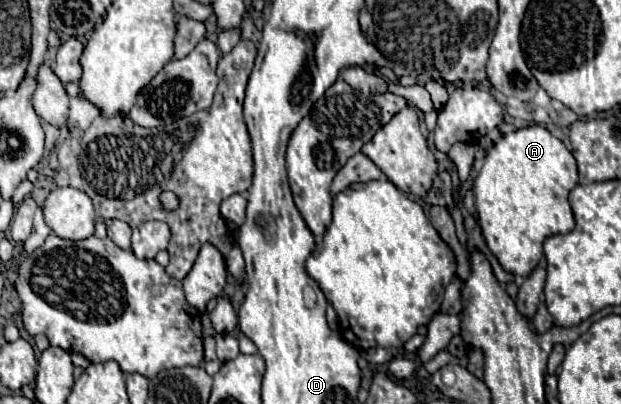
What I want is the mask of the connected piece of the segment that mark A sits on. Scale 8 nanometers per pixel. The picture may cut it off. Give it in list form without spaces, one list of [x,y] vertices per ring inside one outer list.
[[[529,125],[513,133],[503,135],[499,143],[487,153],[485,163],[475,177],[475,205],[479,213],[479,223],[487,247],[497,257],[501,267],[513,275],[527,277],[543,257],[543,241],[549,235],[569,233],[575,227],[573,211],[569,205],[569,191],[577,185],[577,163],[573,153],[545,127]]]

